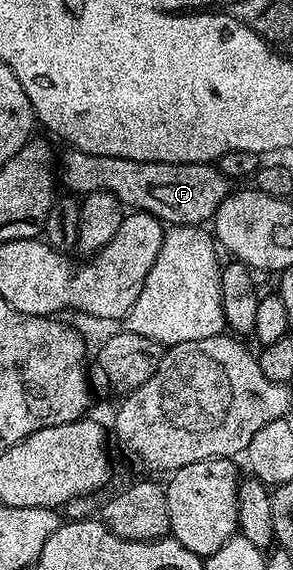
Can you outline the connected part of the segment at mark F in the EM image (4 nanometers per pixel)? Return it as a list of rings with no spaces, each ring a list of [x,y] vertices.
[[[76,149],[66,152],[65,160],[59,163],[59,179],[64,190],[69,190],[66,192],[84,197],[93,191],[110,191],[126,208],[146,211],[165,225],[208,224],[231,193],[231,180],[213,163],[144,163]]]

